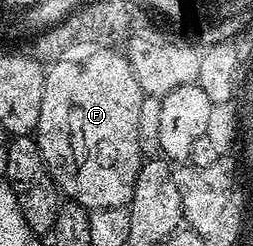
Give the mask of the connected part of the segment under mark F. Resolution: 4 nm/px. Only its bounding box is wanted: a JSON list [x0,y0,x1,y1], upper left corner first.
[33,45,145,211]

